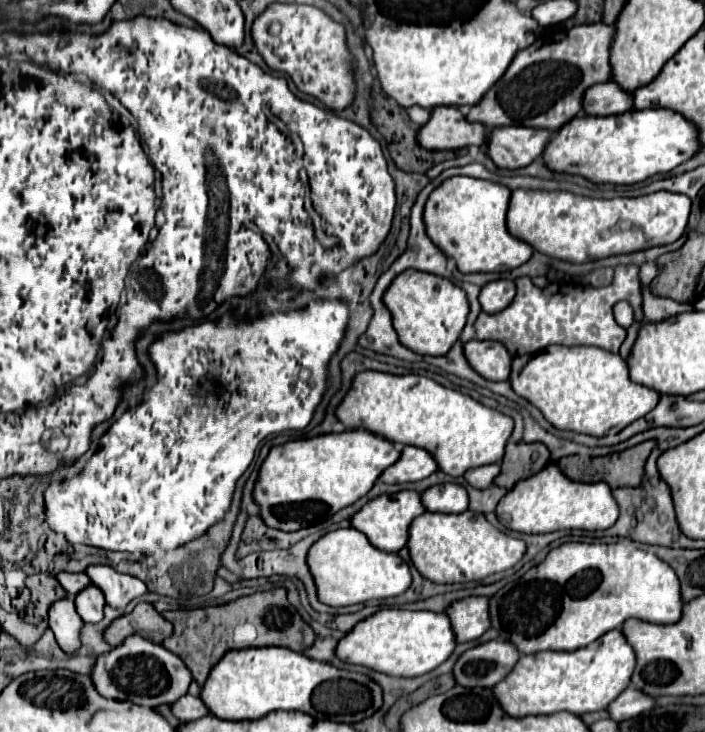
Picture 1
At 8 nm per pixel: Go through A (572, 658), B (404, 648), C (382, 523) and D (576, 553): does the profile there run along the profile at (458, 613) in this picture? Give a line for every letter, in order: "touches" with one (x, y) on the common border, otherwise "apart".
A: apart
B: touches (450, 626)
C: apart
D: touches (488, 612)

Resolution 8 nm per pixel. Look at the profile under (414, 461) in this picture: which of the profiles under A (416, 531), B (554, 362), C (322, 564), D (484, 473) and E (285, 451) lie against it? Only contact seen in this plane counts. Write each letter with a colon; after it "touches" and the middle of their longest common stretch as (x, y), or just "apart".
A: apart
B: apart
C: apart
D: apart
E: touches (389, 465)

